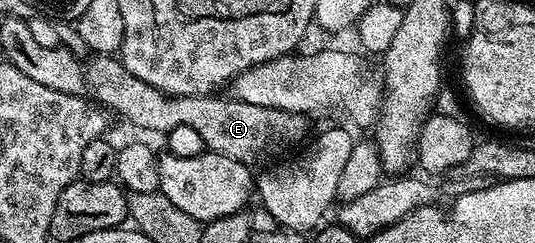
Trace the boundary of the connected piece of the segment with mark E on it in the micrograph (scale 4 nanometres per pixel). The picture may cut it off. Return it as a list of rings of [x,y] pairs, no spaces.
[[[94,55],[89,59],[91,61],[84,65],[89,94],[107,110],[115,109],[120,116],[127,117],[138,129],[151,129],[164,135],[172,131],[172,127],[193,127],[200,139],[204,139],[209,152],[228,155],[228,159],[243,161],[248,166],[253,166],[254,161],[269,162],[281,158],[286,155],[281,153],[288,152],[306,133],[307,118],[301,113],[218,97],[222,95],[170,97],[136,79],[136,75],[127,71],[117,56]]]

